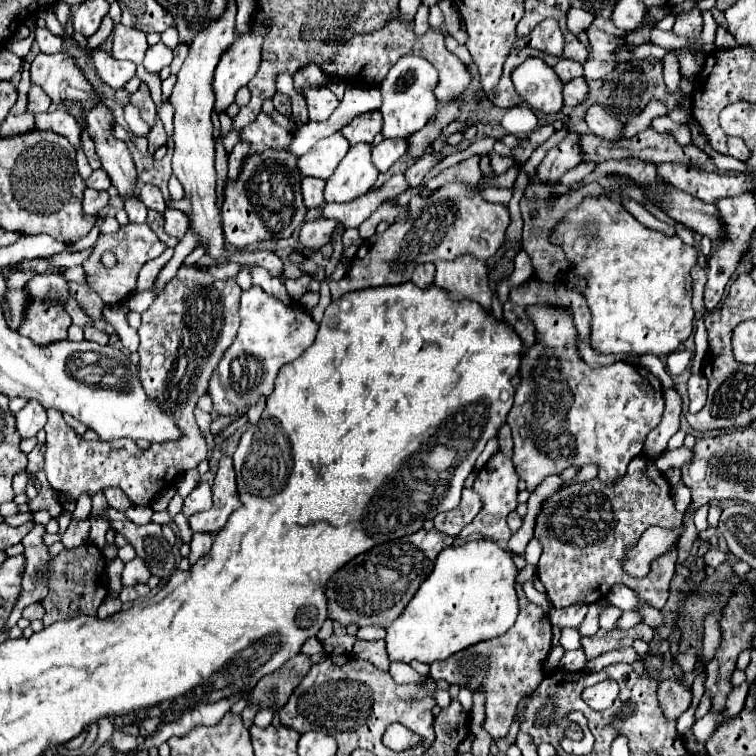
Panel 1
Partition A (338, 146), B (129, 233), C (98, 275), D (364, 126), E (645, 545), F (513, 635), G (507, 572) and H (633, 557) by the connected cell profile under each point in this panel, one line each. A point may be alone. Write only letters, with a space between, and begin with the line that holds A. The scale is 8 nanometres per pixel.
A
B C
D
E H
F
G

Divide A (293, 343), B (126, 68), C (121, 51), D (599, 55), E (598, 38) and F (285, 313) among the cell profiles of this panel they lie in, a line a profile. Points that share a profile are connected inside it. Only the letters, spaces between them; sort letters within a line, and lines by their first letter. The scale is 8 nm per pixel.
A F
B
C
D E

